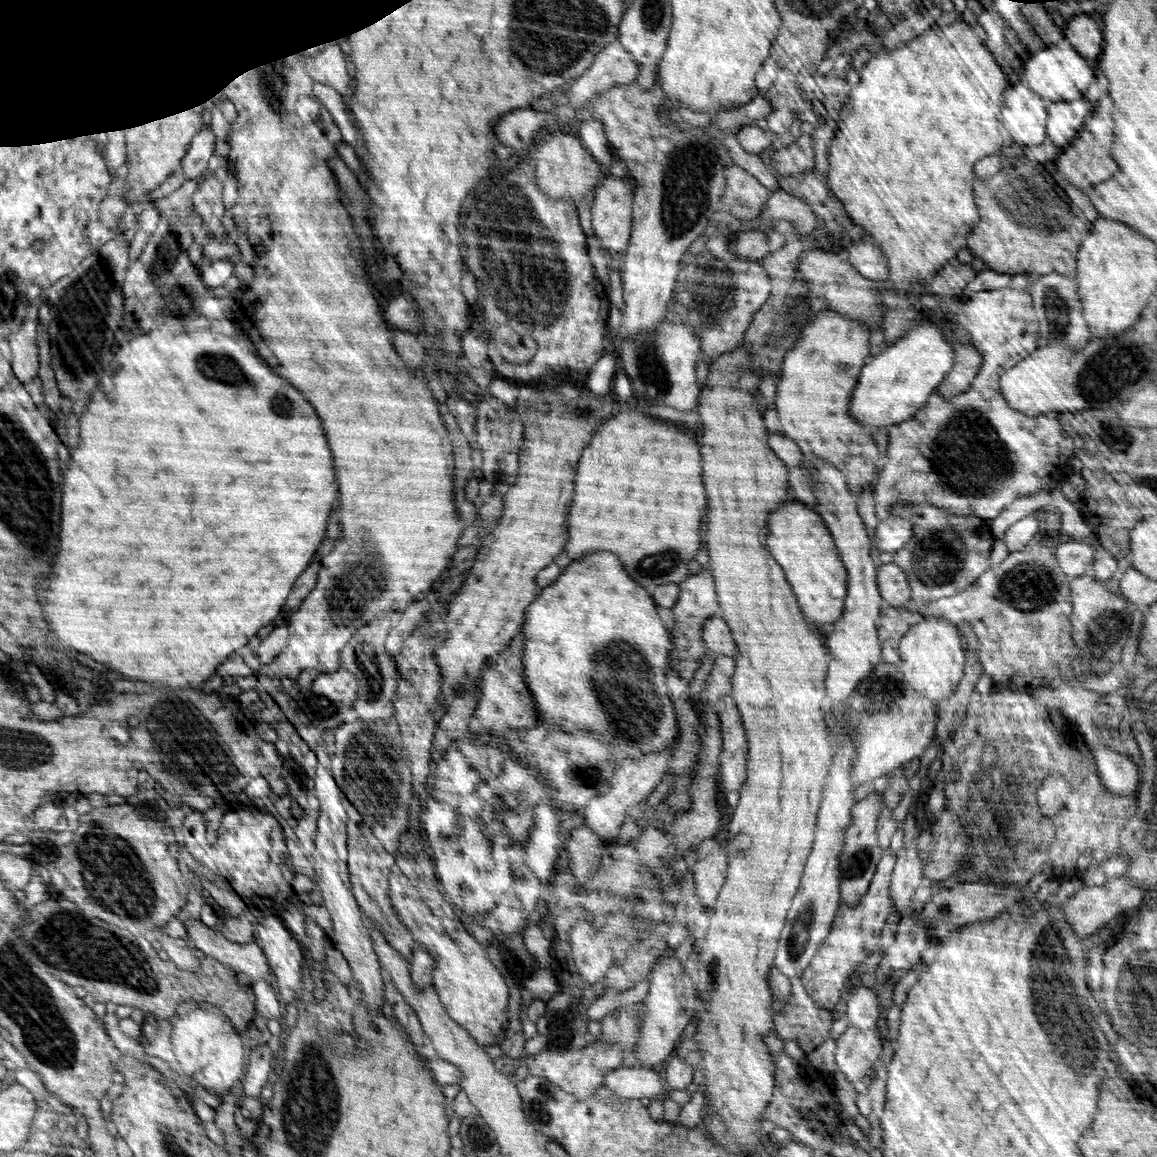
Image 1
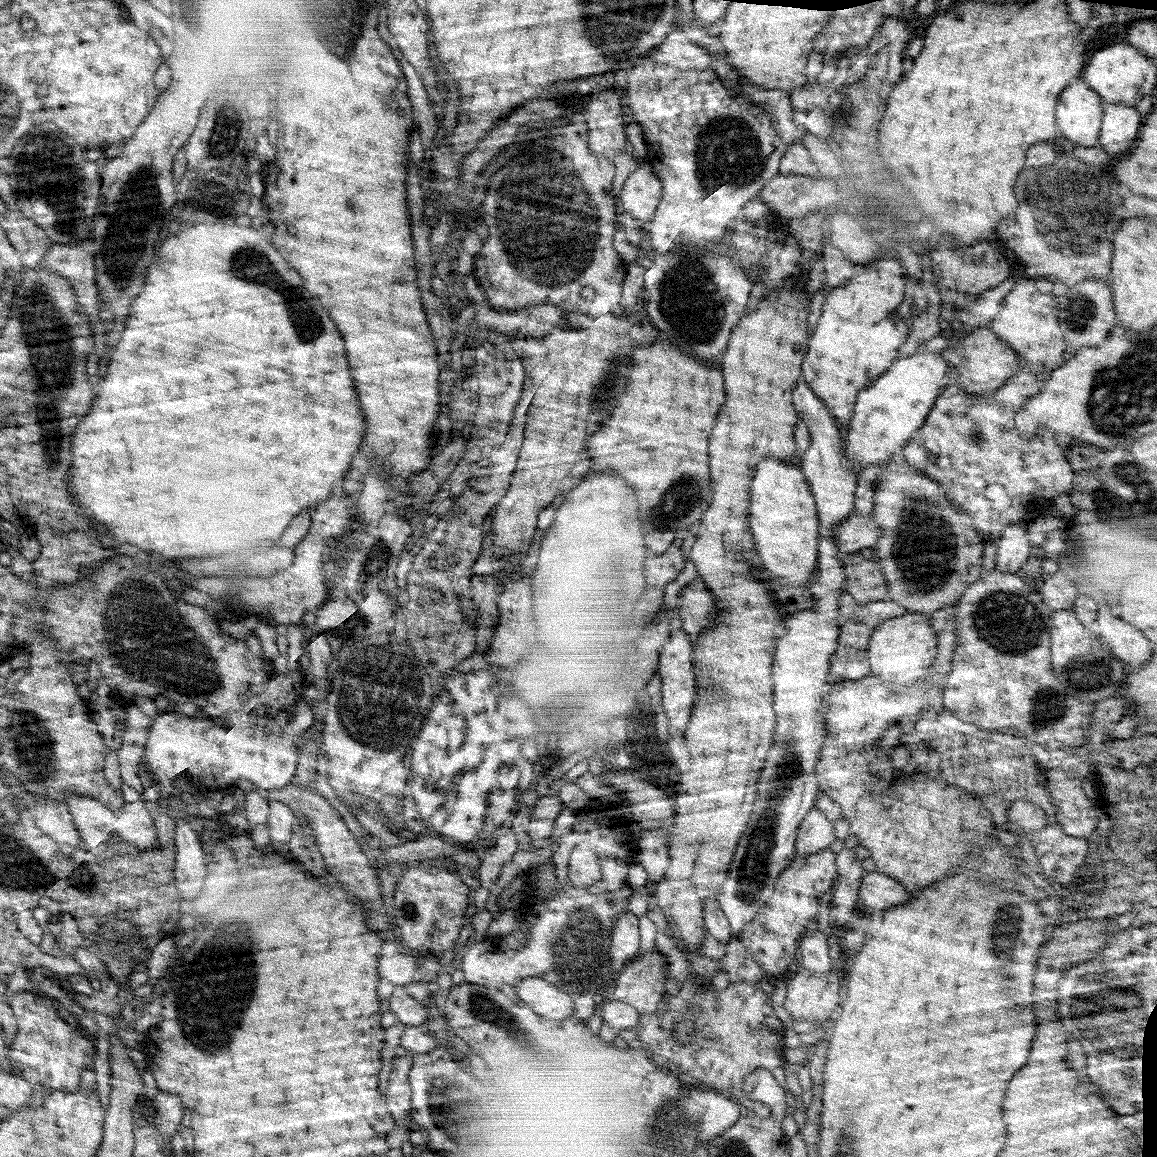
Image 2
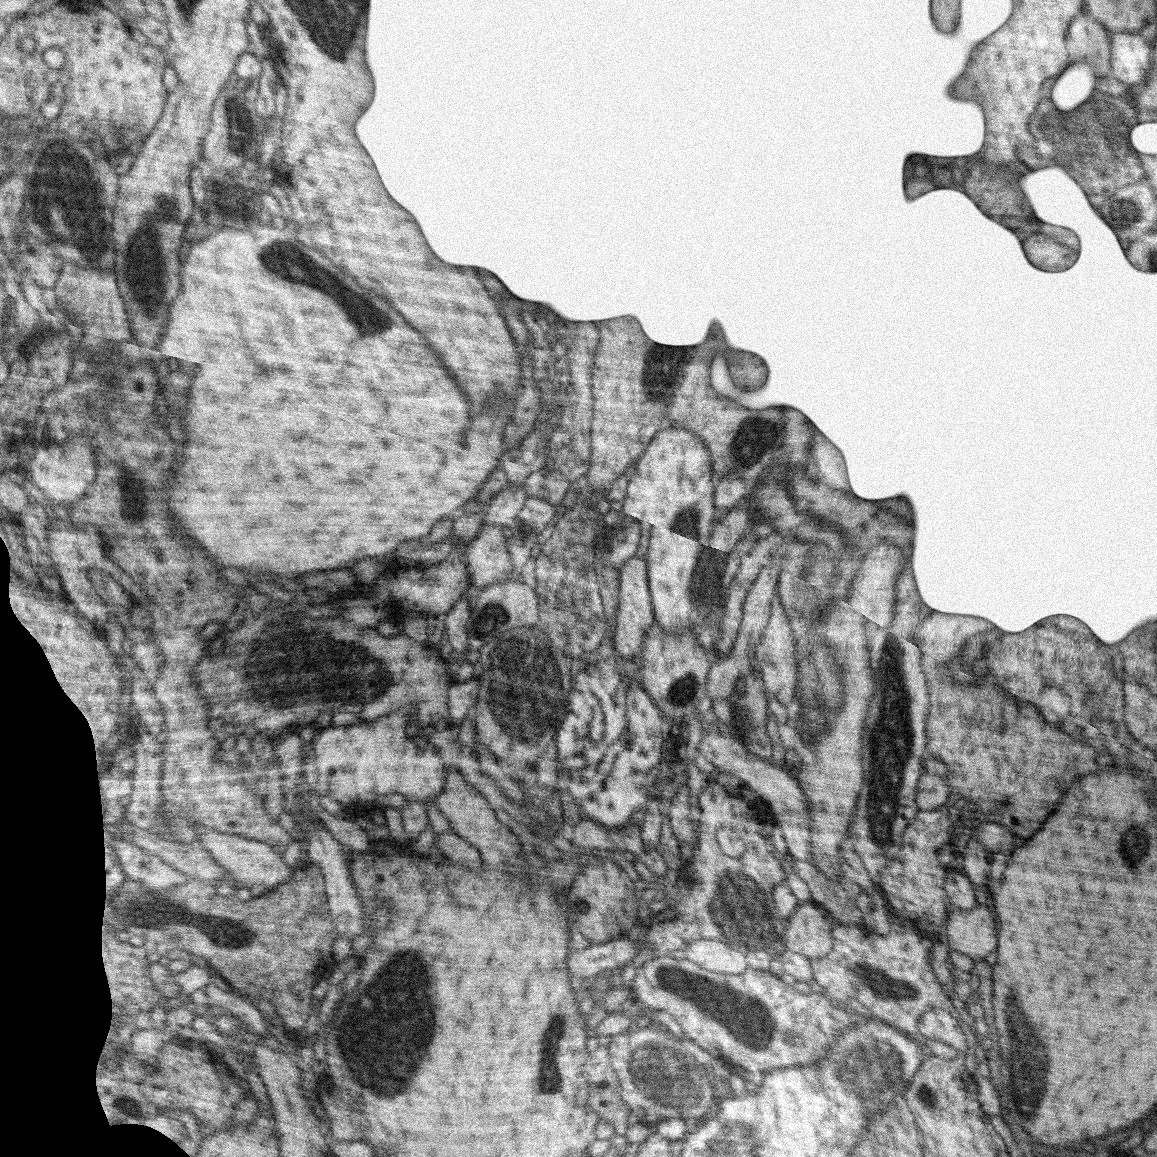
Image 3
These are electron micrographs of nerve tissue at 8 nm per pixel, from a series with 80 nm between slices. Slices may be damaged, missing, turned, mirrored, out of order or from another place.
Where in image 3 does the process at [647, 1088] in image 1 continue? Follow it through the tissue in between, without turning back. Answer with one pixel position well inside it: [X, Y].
[717, 957]

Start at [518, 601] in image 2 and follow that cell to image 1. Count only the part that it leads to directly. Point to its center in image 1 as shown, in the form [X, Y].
[506, 706]

